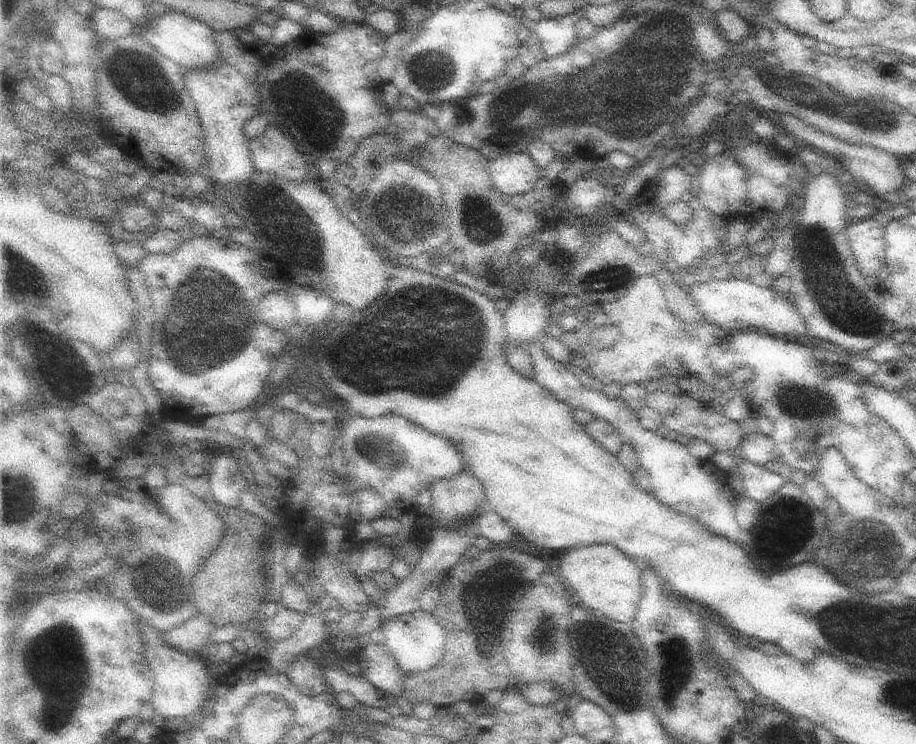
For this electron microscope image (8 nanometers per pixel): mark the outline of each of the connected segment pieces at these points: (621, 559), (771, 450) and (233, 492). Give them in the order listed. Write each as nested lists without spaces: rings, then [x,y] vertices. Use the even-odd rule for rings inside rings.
[[[593,544],[584,548],[568,549],[560,564],[560,576],[564,576],[566,582],[580,596],[582,606],[624,624],[632,624],[636,620],[643,596],[642,574],[622,550],[612,544]]]
[[[757,430],[743,436],[738,454],[761,467],[765,467],[769,462],[776,462],[779,458],[774,438]]]
[[[220,452],[218,460],[212,466],[212,472],[208,473],[210,478],[210,490],[214,498],[227,508],[239,506],[242,494],[251,485],[245,480],[240,465],[236,462],[238,454]]]

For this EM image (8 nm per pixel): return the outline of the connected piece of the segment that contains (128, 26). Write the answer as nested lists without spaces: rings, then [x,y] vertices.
[[[93,8],[91,12],[90,27],[102,42],[106,40],[116,40],[133,32],[134,25],[126,14],[120,10],[109,8]]]

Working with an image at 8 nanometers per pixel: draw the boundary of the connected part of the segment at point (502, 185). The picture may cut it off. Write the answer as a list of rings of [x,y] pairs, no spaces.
[[[527,152],[505,153],[490,161],[492,184],[504,195],[526,194],[543,175]]]

